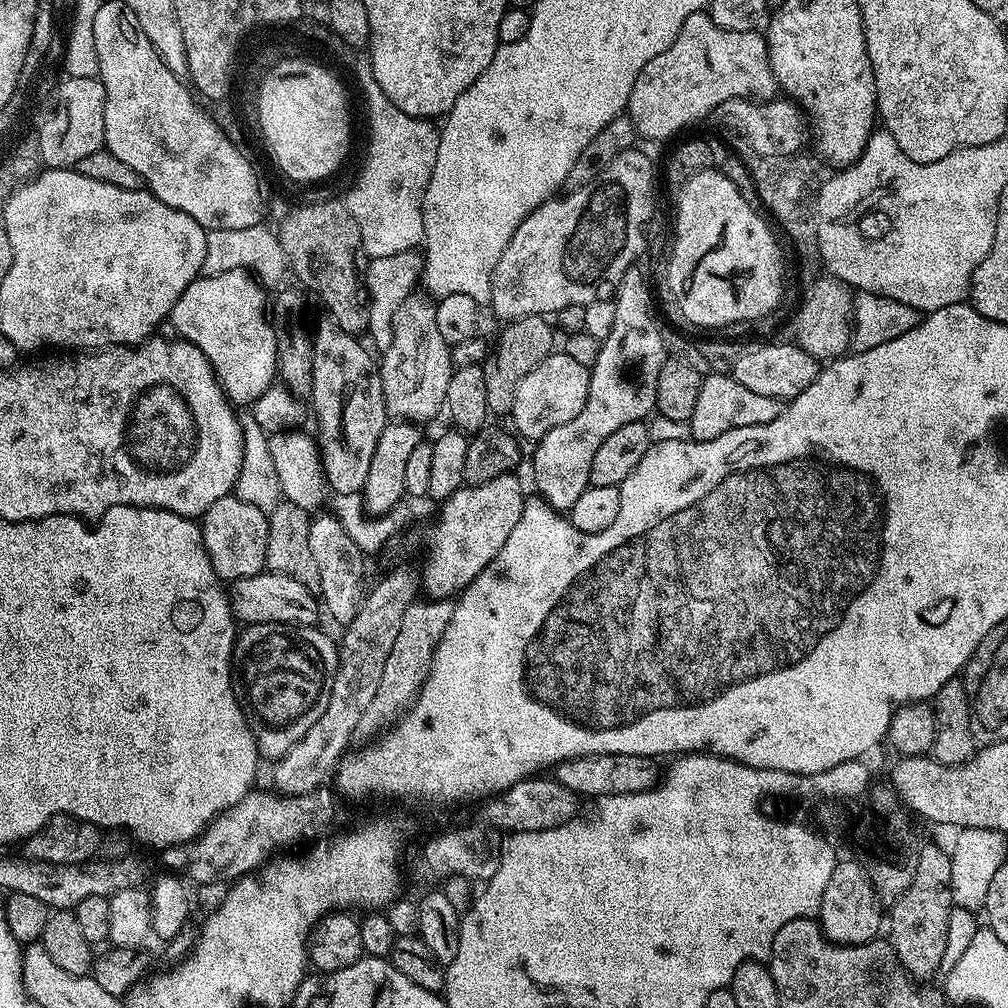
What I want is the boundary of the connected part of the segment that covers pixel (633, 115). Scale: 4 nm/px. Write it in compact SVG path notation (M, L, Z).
M701 11L701 12L696 12L694 14L690 14L688 18L684 22L682 22L682 28L678 30L677 38L673 42L671 46L669 46L668 49L663 50L656 58L650 58L650 62L646 62L646 66L642 70L642 74L638 74L638 82L634 82L634 90L630 94L630 98L628 99L628 107L626 109L626 115L628 115L632 121L634 122L634 126L636 127L636 135L637 137L643 138L644 136L648 140L668 140L671 138L672 135L675 134L675 132L680 132L683 130L684 127L687 126L687 124L692 124L695 122L695 120L700 119L702 116L704 118L711 117L712 113L715 112L716 107L720 105L722 102L726 102L727 100L758 100L758 101L766 101L773 99L777 95L778 92L778 85L776 83L776 79L774 78L774 70L770 66L770 58L768 57L768 42L767 39L763 35L759 36L759 31L753 30L751 32L739 32L738 30L722 30L722 26L718 26L717 24L712 21L711 15L707 11Z

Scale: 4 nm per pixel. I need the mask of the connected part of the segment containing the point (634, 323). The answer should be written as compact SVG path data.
M633 266L626 270L620 285L616 287L614 297L614 327L600 345L598 358L591 366L590 390L586 398L586 406L582 406L582 414L562 426L554 426L535 445L532 452L532 480L536 483L539 499L564 514L578 502L578 497L590 487L590 462L594 462L594 454L598 454L598 446L614 434L614 430L622 430L635 420L644 420L656 407L656 387L658 374L666 359L664 337L661 325L656 325L652 317L652 292L639 272L639 267Z

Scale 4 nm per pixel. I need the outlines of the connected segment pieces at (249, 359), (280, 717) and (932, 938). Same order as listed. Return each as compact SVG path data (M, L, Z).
M234 271L220 273L218 275L201 275L174 302L174 310L170 317L170 324L176 327L175 335L179 339L187 340L190 344L196 344L202 354L210 362L210 366L216 371L216 378L220 382L224 395L238 408L252 406L267 389L271 388L277 379L277 360L280 350L275 338L275 330L270 319L270 300L266 295L266 289L255 275L247 271Z
M249 624L236 637L232 648L232 688L265 761L282 759L330 706L338 644L320 630L295 624Z
M919 845L916 854L914 882L910 882L906 894L899 896L891 905L892 936L890 935L890 943L909 975L920 982L931 981L928 979L940 972L942 954L946 953L947 928L951 924L951 914L954 907L951 888L951 862L951 855L945 850L943 852L938 845Z

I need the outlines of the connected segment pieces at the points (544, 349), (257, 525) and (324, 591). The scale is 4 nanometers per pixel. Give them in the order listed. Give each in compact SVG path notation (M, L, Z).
M523 316L517 320L509 320L503 325L500 338L491 349L490 355L484 360L482 367L486 374L486 402L489 413L511 413L514 406L514 394L518 390L518 382L534 370L547 356L554 351L552 332L554 328L543 316Z
M235 494L218 498L218 502L204 512L200 533L221 581L250 578L265 571L268 562L268 513L258 510L258 506L242 502Z
M330 512L316 514L310 526L310 551L318 565L320 598L325 611L342 626L346 626L357 616L366 595L364 584L365 553L354 542L337 517Z

